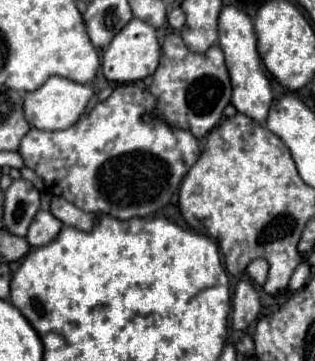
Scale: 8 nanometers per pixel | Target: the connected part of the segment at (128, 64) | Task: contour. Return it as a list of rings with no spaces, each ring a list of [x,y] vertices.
[[[131,18],[131,22],[119,34],[115,34],[111,44],[105,48],[101,68],[105,78],[111,82],[135,82],[153,74],[153,70],[159,64],[159,56],[161,46],[157,42],[155,28],[149,26],[147,22],[141,22],[139,18]]]

